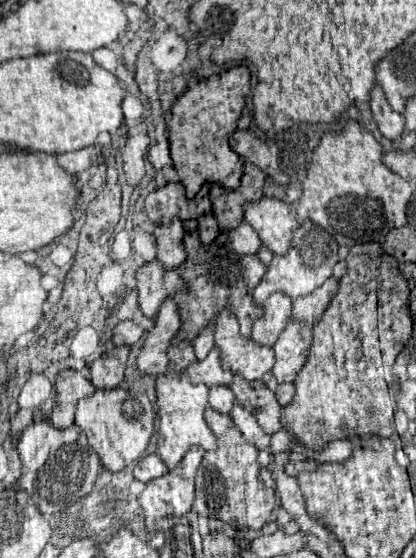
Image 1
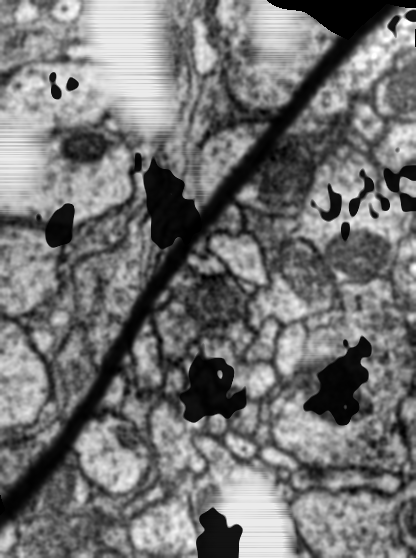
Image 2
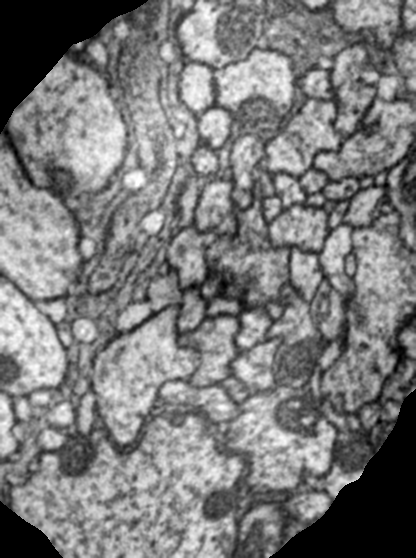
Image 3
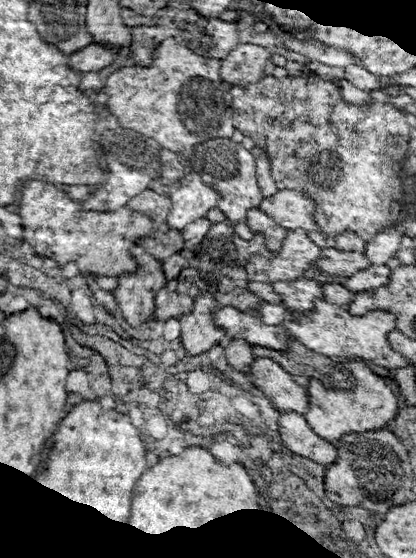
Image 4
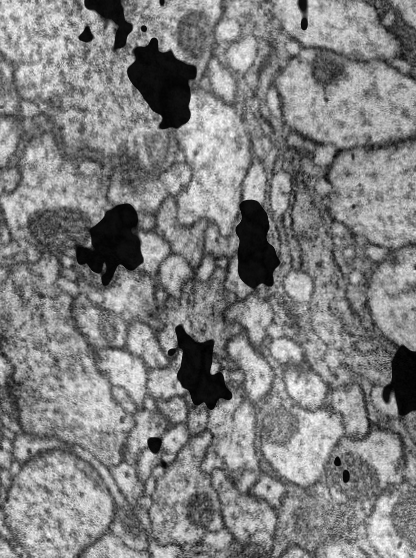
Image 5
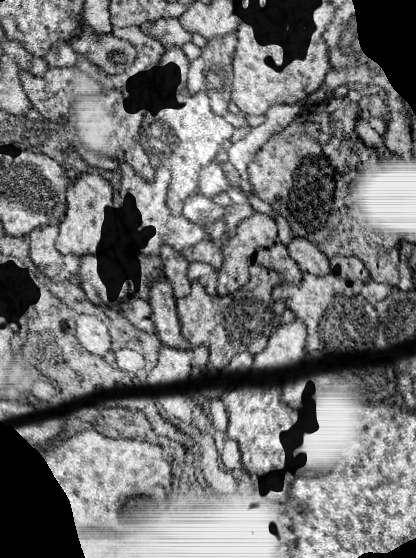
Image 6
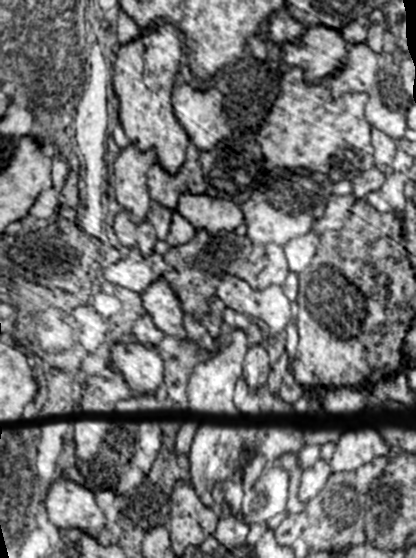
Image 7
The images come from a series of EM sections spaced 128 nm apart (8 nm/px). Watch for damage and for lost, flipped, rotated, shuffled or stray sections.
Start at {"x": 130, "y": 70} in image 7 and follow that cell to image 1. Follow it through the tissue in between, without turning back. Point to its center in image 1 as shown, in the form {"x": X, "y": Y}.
{"x": 204, "y": 117}

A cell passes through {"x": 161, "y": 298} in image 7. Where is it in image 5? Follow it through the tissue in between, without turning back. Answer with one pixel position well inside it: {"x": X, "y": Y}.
{"x": 258, "y": 374}

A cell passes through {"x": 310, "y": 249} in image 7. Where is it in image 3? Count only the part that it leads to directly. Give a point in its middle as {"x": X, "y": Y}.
{"x": 338, "y": 244}

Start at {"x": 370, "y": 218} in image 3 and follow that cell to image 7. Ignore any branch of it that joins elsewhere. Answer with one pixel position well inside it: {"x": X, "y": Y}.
{"x": 274, "y": 348}

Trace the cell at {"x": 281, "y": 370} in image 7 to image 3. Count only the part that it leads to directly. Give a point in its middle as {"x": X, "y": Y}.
{"x": 334, "y": 192}

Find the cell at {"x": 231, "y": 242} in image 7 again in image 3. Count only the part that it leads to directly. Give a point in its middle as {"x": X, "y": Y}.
{"x": 250, "y": 265}

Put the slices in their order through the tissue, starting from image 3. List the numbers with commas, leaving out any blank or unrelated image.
3, 5, 1, 4, 2, 6, 7

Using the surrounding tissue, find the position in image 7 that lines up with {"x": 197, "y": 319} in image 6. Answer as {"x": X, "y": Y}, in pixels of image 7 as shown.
{"x": 191, "y": 302}

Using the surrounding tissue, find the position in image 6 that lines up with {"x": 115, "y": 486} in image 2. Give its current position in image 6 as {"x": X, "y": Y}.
{"x": 83, "y": 169}

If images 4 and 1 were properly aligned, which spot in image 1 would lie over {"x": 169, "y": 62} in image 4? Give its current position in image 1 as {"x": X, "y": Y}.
{"x": 387, "y": 173}

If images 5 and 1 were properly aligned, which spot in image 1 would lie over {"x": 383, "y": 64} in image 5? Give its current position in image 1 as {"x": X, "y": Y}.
{"x": 23, "y": 54}

